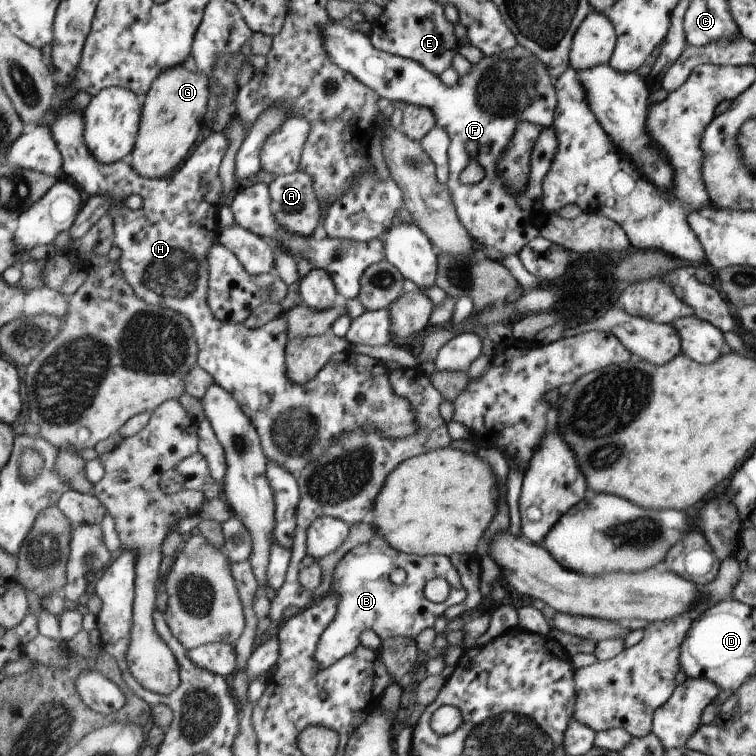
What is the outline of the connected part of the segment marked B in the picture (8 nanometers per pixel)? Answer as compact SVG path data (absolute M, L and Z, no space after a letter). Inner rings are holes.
M377 534L368 542L358 544L347 551L335 564L331 580L330 586L335 588L340 610L316 643L315 661L318 669L327 668L339 658L351 654L359 645L359 634L363 630L375 632L382 643L393 636L414 640L421 630L433 627L437 617L446 608L463 602L466 595L459 574L447 556L415 556L397 552ZM394 567L405 572L405 579L399 585L389 581L389 572ZM432 578L443 578L450 584L450 591L443 602L432 603L422 593L423 586Z

